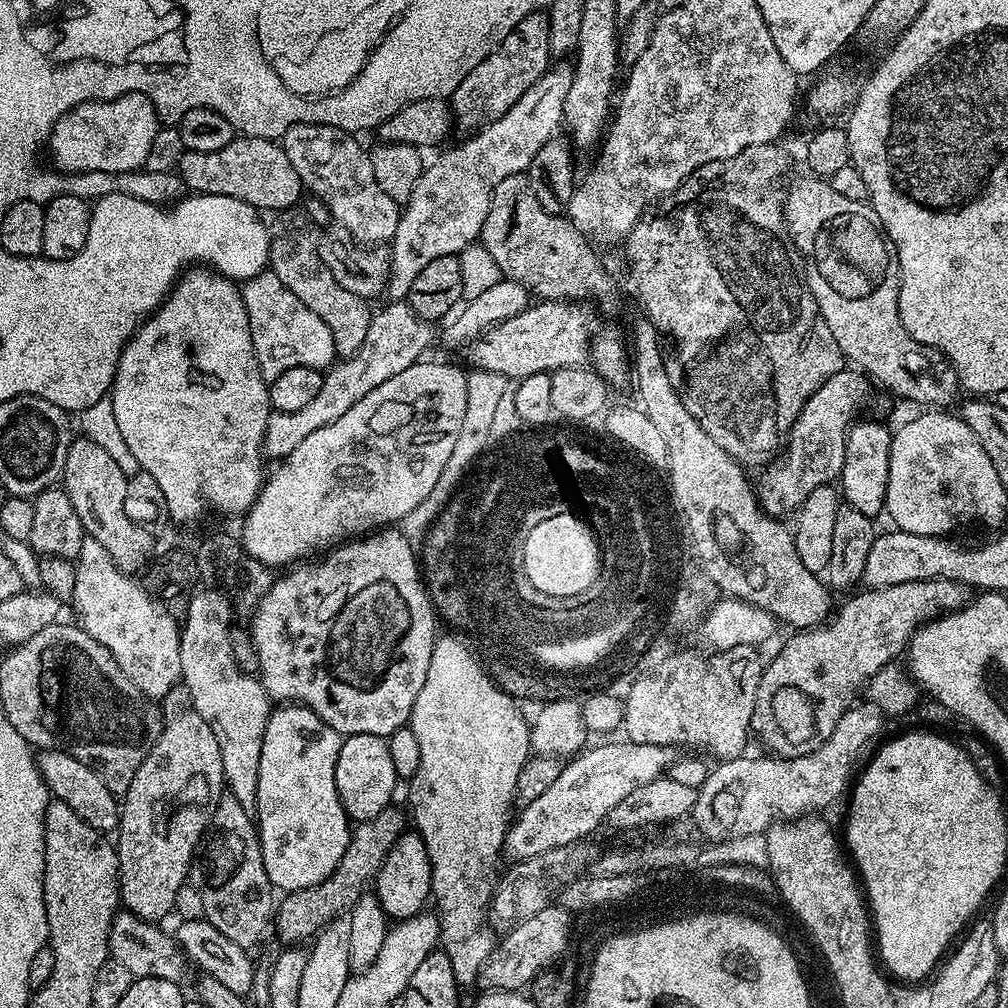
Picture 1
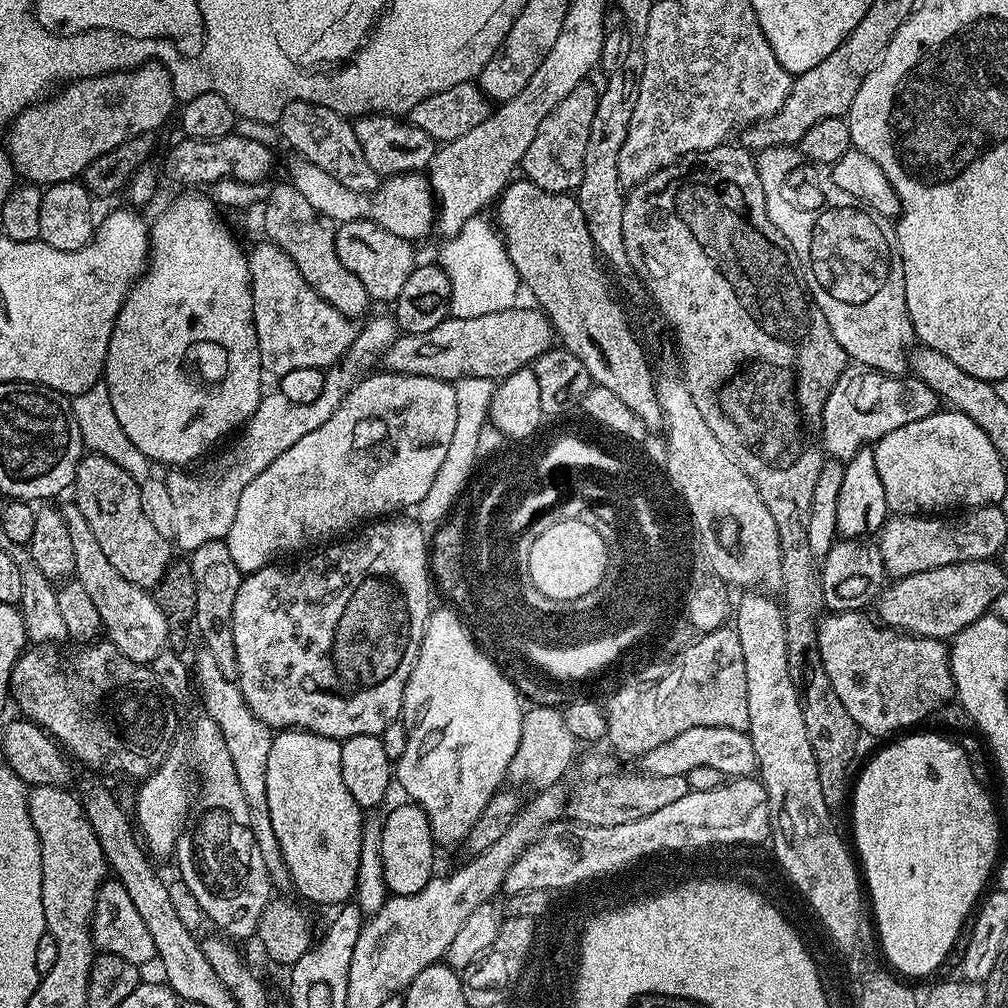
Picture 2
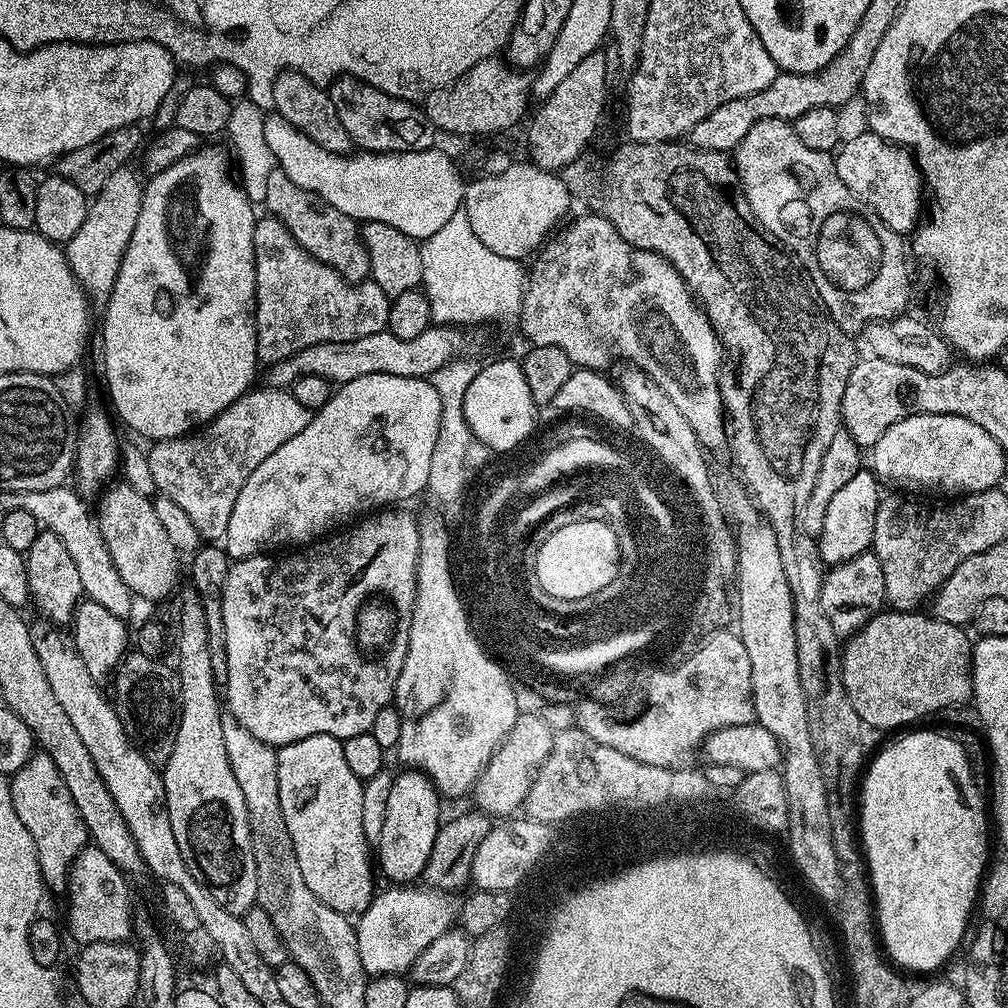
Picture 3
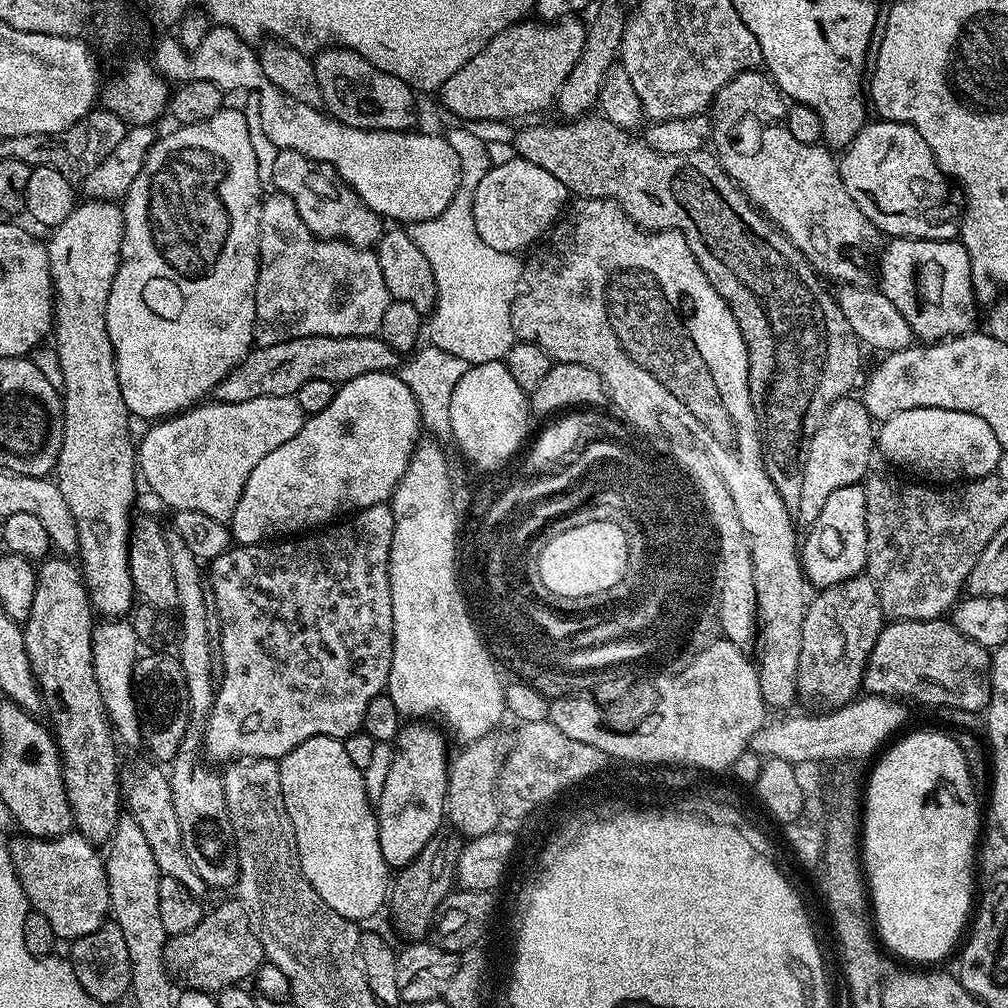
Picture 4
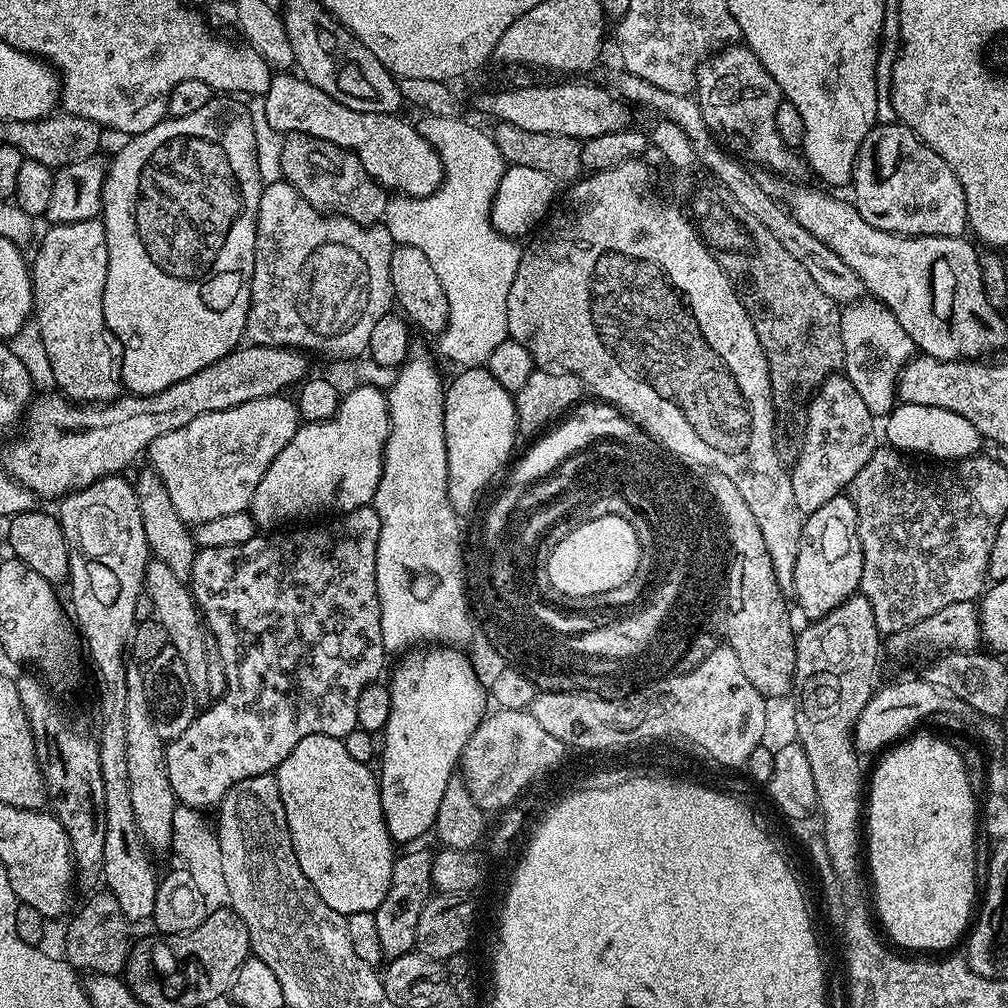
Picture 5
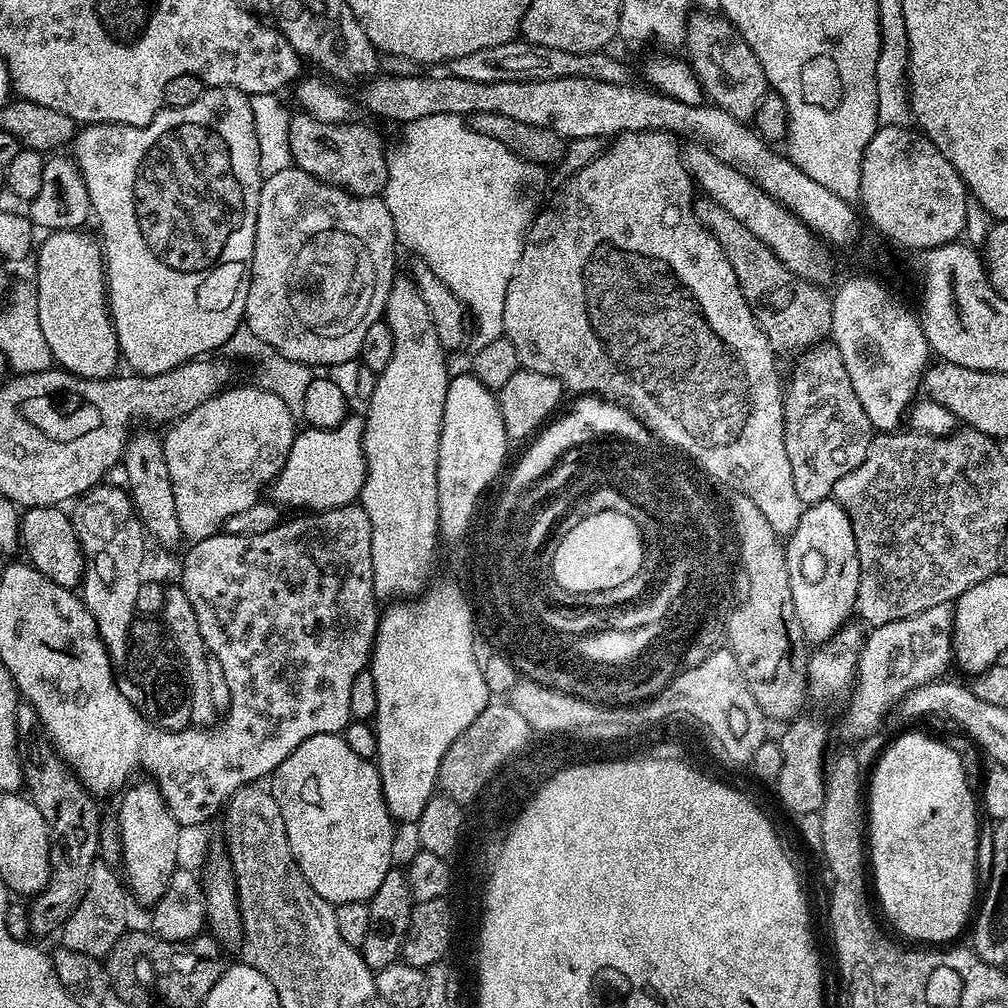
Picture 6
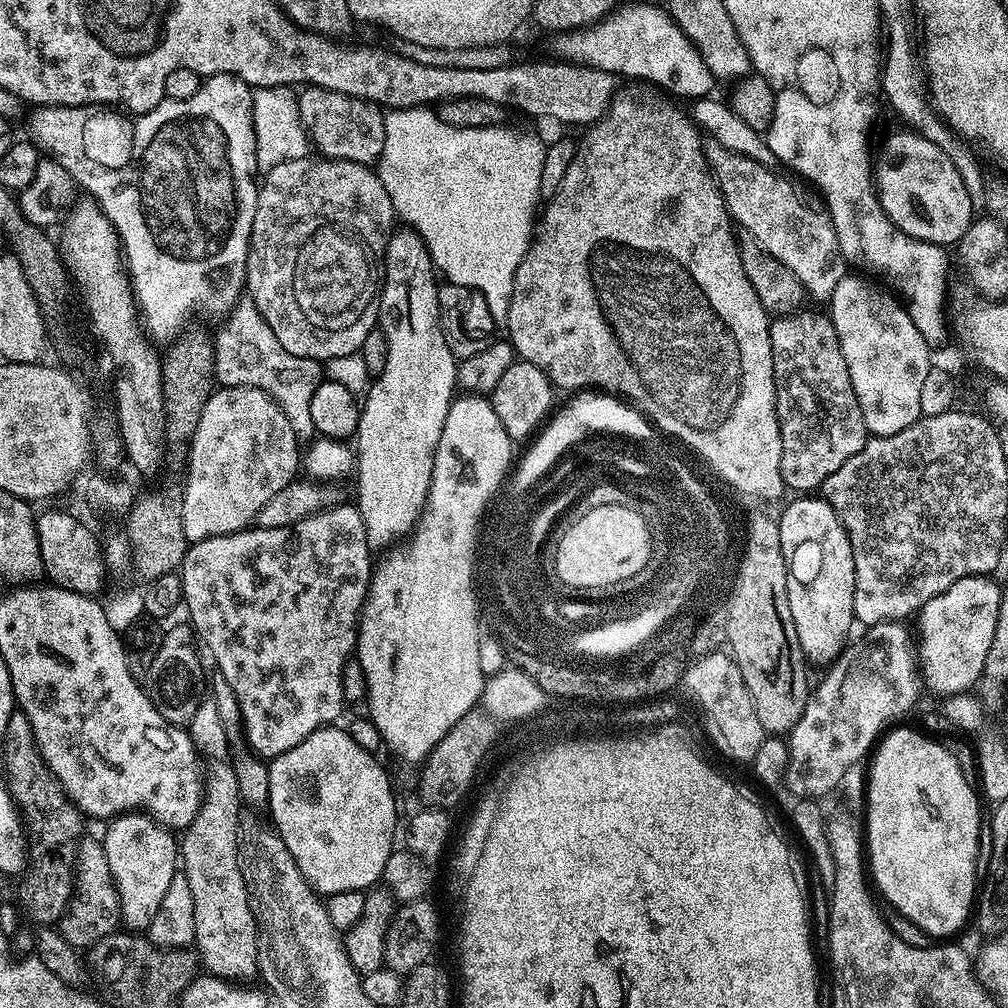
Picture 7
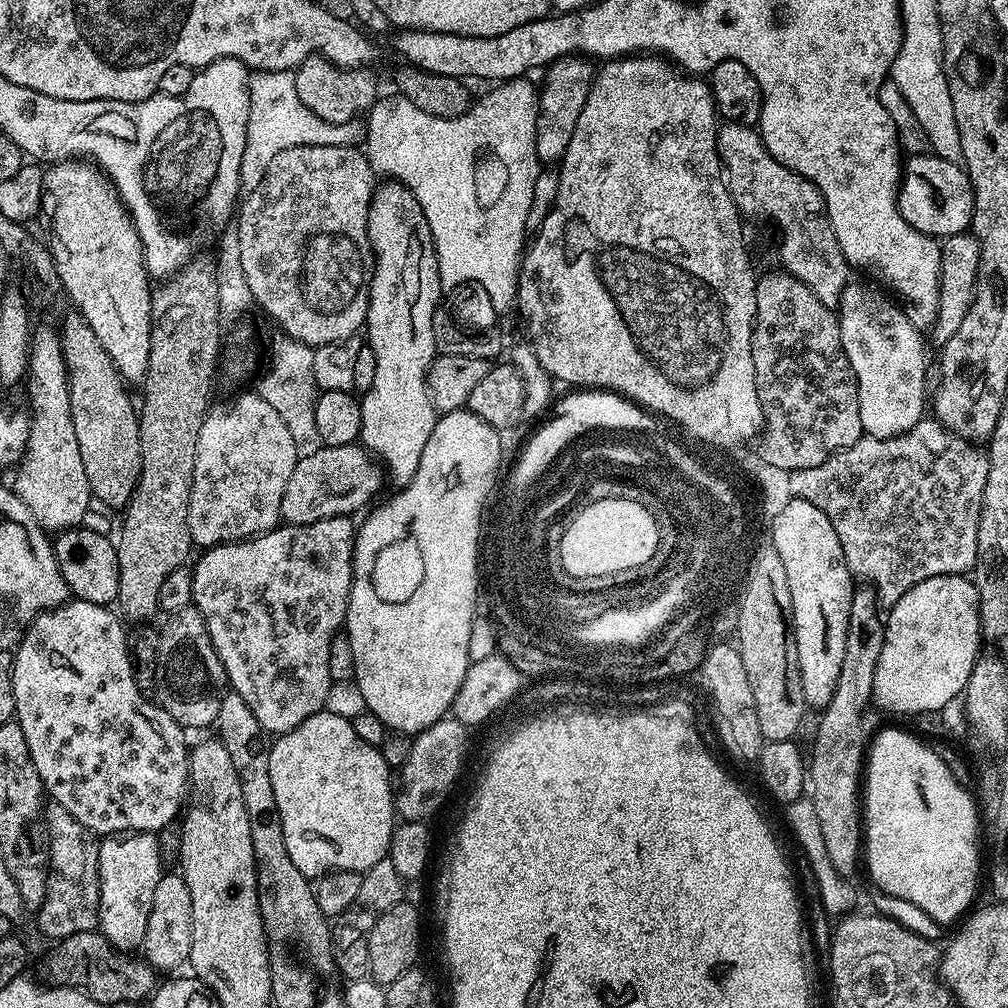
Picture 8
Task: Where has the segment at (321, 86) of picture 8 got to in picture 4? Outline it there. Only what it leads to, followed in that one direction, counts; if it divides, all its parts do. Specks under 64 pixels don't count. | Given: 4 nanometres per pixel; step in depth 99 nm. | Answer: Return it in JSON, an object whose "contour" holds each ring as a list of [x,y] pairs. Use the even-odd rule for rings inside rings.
{"contour":[[[294,150],[277,151],[272,188],[279,195],[292,199],[304,225],[321,240],[345,240],[355,248],[372,248],[380,243],[386,231],[382,217],[360,200],[358,194],[336,175],[333,167],[313,163]]]}

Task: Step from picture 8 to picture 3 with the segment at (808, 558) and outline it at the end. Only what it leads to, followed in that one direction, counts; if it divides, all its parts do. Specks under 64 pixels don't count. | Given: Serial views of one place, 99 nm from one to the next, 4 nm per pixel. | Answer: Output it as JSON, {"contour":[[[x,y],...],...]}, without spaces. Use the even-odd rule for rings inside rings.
{"contour":[[[862,470],[834,494],[830,506],[826,506],[826,522],[822,526],[818,543],[820,556],[825,565],[835,566],[854,558],[858,554],[869,551],[874,538],[874,518],[878,514],[878,506],[882,499],[881,485],[878,477],[871,470]]]}

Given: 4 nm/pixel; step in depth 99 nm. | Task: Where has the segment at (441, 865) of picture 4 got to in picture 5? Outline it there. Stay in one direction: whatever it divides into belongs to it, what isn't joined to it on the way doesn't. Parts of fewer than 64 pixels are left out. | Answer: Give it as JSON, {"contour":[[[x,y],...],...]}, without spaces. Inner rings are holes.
{"contour":[[[408,852],[405,856],[397,855],[392,861],[390,886],[386,890],[386,898],[377,906],[378,939],[382,945],[382,954],[388,960],[402,958],[402,954],[413,951],[416,947],[418,920],[423,907],[433,895],[432,858],[429,852]]]}

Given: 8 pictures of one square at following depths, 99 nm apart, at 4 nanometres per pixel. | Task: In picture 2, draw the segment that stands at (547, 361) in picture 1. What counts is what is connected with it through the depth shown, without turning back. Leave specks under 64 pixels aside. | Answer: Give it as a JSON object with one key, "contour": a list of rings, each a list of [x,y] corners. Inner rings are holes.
{"contour":[[[517,306],[478,318],[452,316],[438,322],[434,330],[426,330],[426,334],[397,335],[393,344],[382,353],[383,367],[403,376],[425,376],[449,382],[466,378],[499,382],[529,367],[532,361],[553,347],[552,324],[543,311],[532,308]]]}

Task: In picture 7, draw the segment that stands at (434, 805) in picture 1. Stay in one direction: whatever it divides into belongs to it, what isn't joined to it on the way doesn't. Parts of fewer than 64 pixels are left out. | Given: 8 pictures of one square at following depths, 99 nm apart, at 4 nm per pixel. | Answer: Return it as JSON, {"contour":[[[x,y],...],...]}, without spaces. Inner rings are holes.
{"contour":[[[404,226],[401,229],[401,232],[396,230],[389,235],[384,251],[378,331],[384,335],[386,342],[386,370],[382,370],[382,374],[371,381],[363,397],[360,421],[354,437],[354,472],[357,475],[354,504],[360,509],[362,522],[366,526],[368,546],[373,550],[387,549],[393,541],[415,527],[428,497],[438,438],[442,438],[442,426],[446,422],[448,407],[452,405],[457,391],[458,361],[440,325],[436,293],[438,273],[421,236],[413,232],[411,227]]]}

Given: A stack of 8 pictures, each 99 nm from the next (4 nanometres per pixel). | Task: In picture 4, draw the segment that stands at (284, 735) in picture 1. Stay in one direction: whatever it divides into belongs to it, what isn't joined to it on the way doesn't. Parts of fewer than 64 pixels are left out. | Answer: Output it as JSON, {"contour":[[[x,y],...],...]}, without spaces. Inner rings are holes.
{"contour":[[[335,736],[306,738],[306,742],[294,746],[294,750],[280,757],[278,763],[282,798],[286,802],[290,822],[294,822],[302,874],[306,874],[310,886],[318,890],[322,902],[326,902],[330,910],[338,910],[342,918],[357,922],[370,919],[383,904],[385,907],[389,899],[390,865],[386,858],[382,858],[374,804],[367,798],[362,769],[350,762],[343,739]]]}

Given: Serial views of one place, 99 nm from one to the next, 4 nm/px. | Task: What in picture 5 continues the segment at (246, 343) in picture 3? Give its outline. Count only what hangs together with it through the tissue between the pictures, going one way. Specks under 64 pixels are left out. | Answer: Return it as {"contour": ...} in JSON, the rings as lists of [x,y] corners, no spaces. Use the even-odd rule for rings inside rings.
{"contour":[[[228,94],[217,95],[210,102],[206,102],[206,106],[200,107],[194,114],[166,118],[158,126],[154,126],[137,136],[125,139],[123,142],[125,144],[121,146],[120,153],[113,158],[112,165],[109,168],[107,165],[106,175],[104,177],[104,211],[102,213],[102,219],[104,229],[106,230],[106,244],[108,246],[108,273],[106,274],[106,290],[102,294],[102,310],[106,314],[108,328],[116,336],[116,343],[122,353],[120,357],[120,361],[122,362],[120,379],[123,387],[134,396],[153,396],[162,390],[166,390],[168,386],[174,386],[174,382],[182,382],[186,378],[190,378],[190,374],[198,374],[198,370],[206,370],[206,366],[218,362],[223,356],[234,351],[235,348],[241,347],[242,341],[246,336],[248,311],[250,310],[250,302],[252,301],[252,279],[254,278],[254,258],[256,257],[256,215],[258,214],[258,202],[260,201],[260,193],[262,191],[262,181],[258,174],[258,158],[256,157],[256,147],[254,146],[254,122],[250,122],[250,110],[243,99],[233,98]]]}

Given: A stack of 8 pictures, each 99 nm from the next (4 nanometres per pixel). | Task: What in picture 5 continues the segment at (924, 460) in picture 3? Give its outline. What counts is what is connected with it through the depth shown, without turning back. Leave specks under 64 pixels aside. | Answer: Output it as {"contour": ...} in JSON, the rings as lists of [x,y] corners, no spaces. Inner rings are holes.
{"contour":[[[897,403],[888,413],[882,432],[888,435],[887,443],[905,454],[930,454],[938,456],[946,462],[964,460],[968,456],[977,455],[981,451],[982,437],[980,431],[962,414],[954,414],[950,410],[942,410],[938,406],[914,406]]]}

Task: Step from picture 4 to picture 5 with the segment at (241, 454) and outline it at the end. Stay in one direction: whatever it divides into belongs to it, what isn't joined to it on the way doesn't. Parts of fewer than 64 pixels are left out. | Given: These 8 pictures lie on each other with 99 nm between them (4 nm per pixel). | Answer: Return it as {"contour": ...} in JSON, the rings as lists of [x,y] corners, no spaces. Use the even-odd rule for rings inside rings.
{"contour":[[[284,394],[267,396],[250,402],[242,402],[242,406],[234,406],[230,410],[218,410],[210,414],[202,414],[198,418],[194,418],[194,422],[186,422],[186,426],[182,426],[182,430],[170,430],[170,434],[162,434],[162,438],[158,438],[152,443],[152,447],[146,453],[147,459],[152,459],[149,460],[151,467],[155,468],[157,474],[162,478],[166,490],[170,493],[170,502],[174,502],[178,514],[182,514],[182,518],[189,526],[210,522],[212,518],[222,518],[225,514],[238,514],[251,505],[254,498],[254,490],[258,490],[258,482],[262,482],[262,478],[270,464],[274,462],[274,458],[278,454],[282,454],[286,442],[290,442],[290,438],[294,438],[294,434],[300,429],[302,423],[300,409],[296,407],[291,399],[287,400],[286,397],[287,395]]]}

